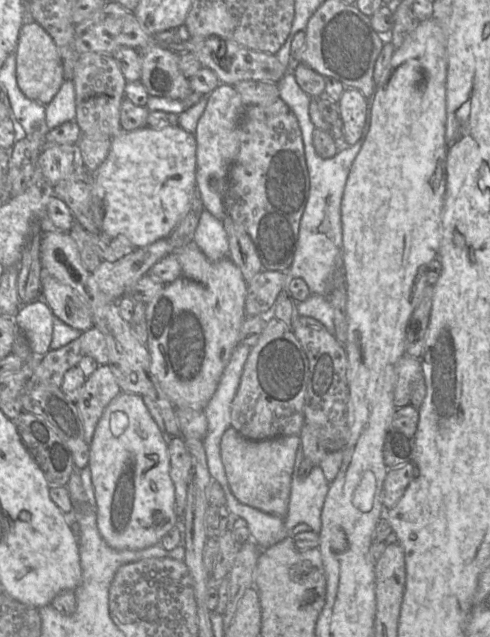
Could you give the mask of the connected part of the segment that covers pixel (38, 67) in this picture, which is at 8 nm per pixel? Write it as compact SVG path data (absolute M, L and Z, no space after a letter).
M33 20L23 24L16 53L16 78L22 93L29 99L47 105L64 82L63 64L57 46L46 30Z

